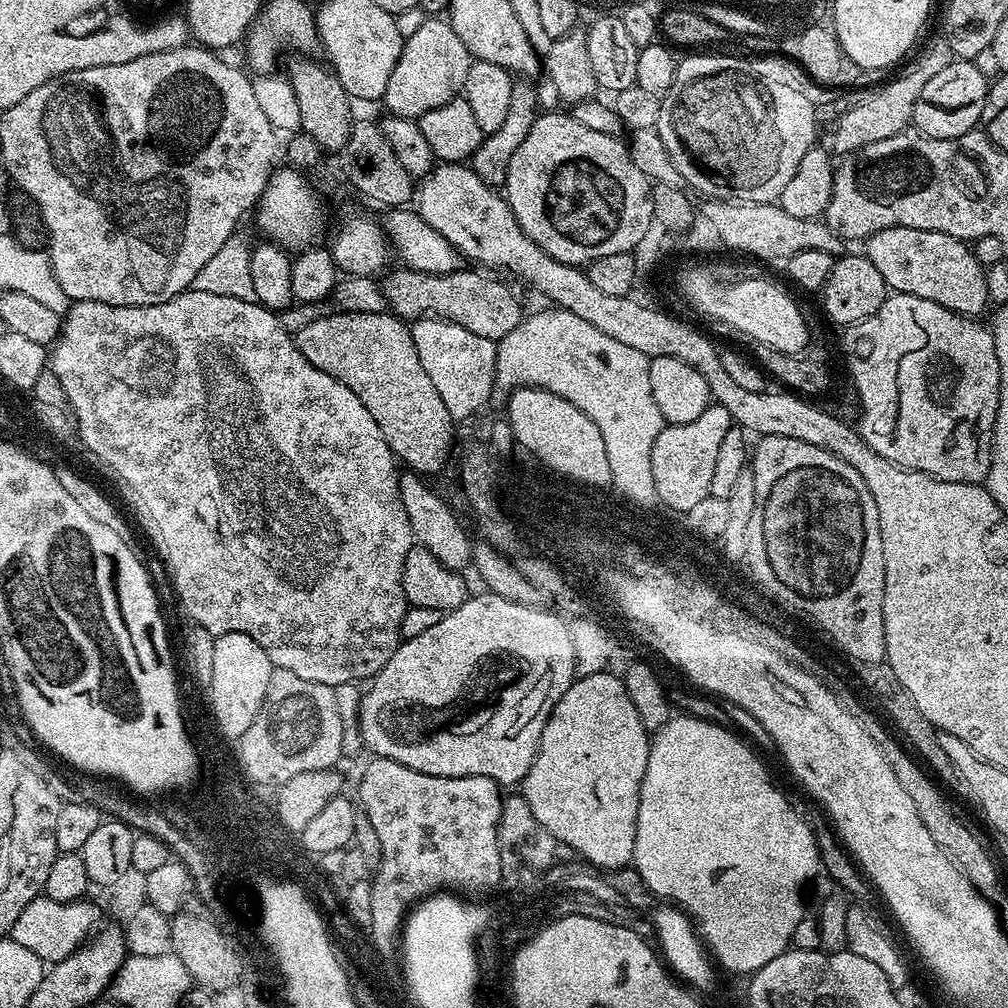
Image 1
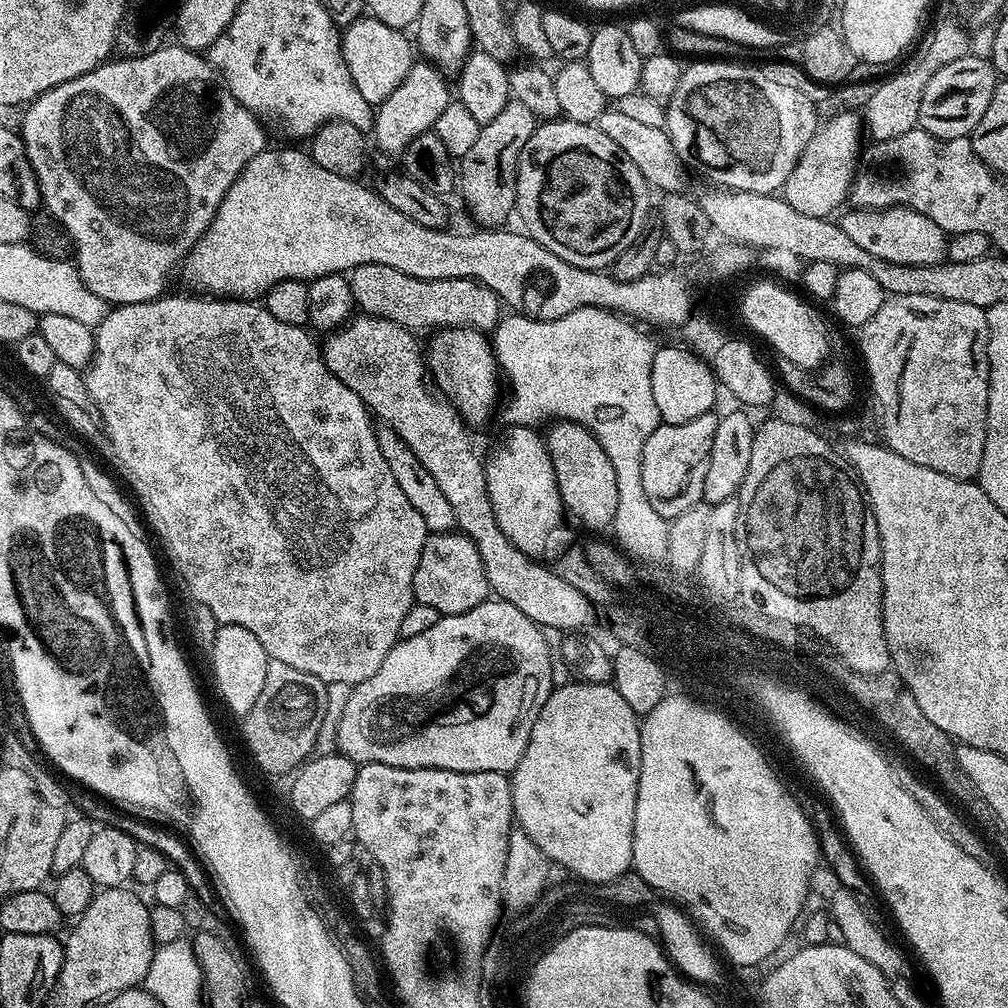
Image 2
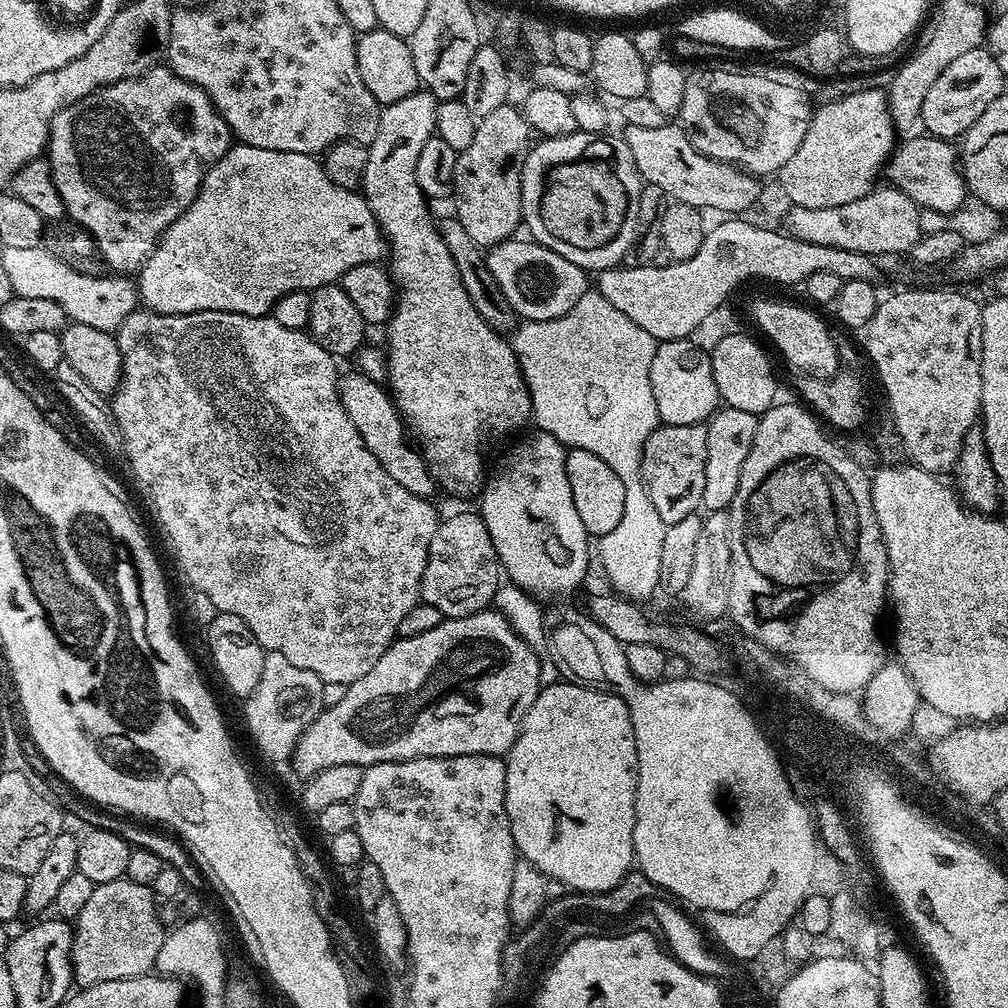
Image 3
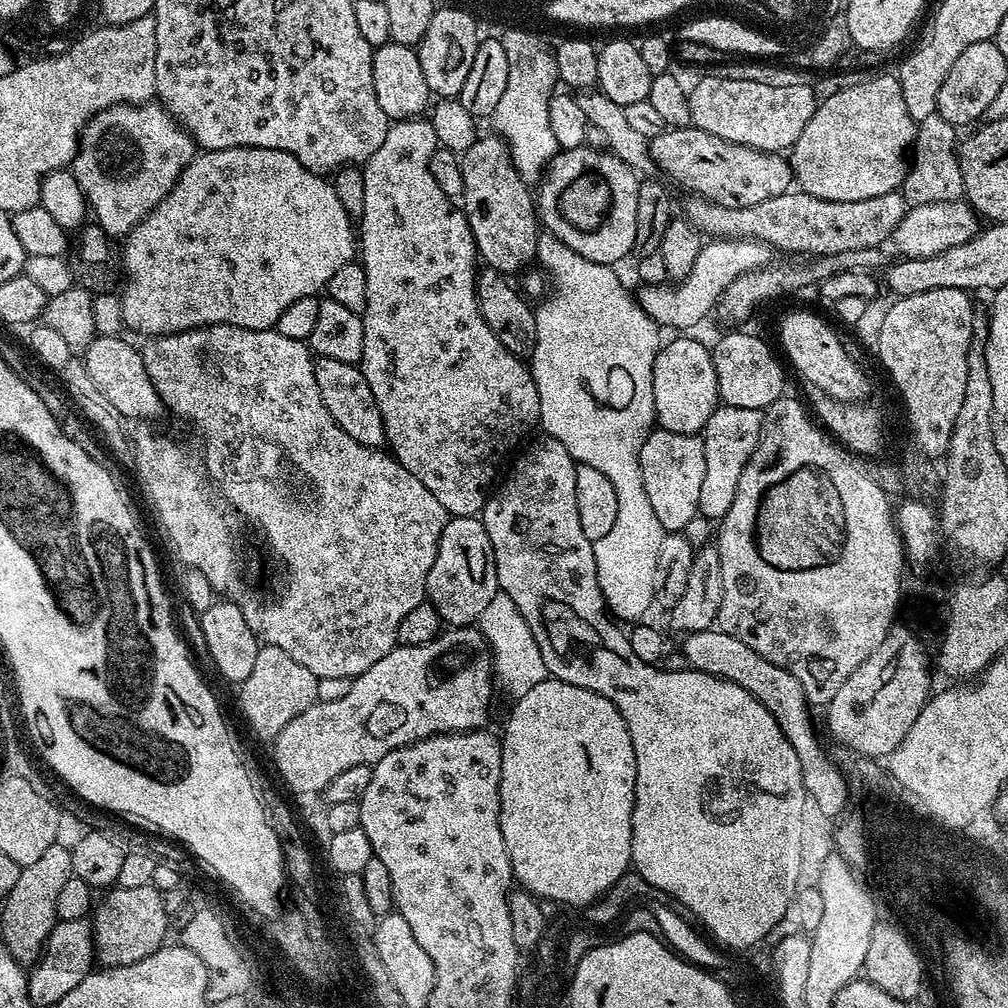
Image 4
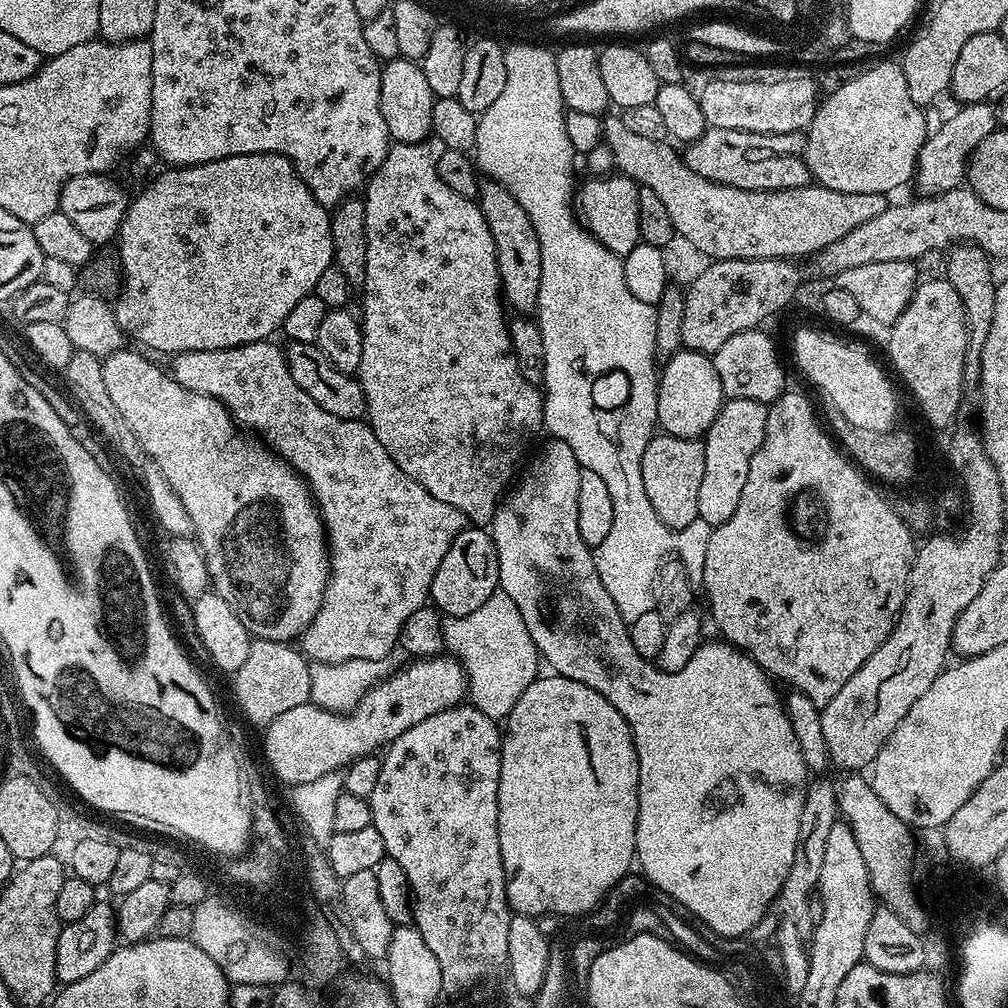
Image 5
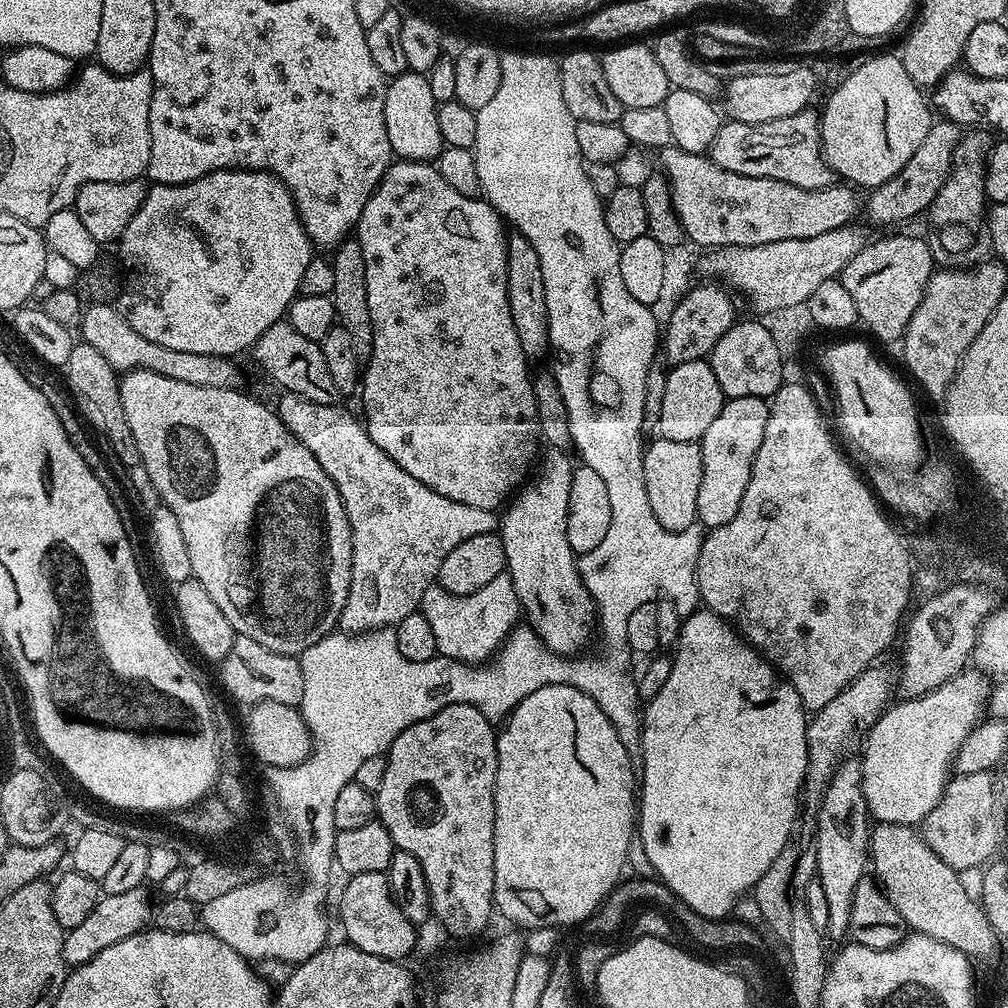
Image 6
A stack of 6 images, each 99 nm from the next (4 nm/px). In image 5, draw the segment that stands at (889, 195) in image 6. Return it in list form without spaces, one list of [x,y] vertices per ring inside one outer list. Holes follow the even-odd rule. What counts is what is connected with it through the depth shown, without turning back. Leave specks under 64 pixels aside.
[[[991,103],[966,104],[957,107],[957,112],[949,120],[940,124],[940,129],[933,131],[920,148],[920,159],[914,173],[914,185],[921,197],[940,196],[961,187],[968,175],[968,160],[972,152],[990,133],[997,131],[998,112]]]

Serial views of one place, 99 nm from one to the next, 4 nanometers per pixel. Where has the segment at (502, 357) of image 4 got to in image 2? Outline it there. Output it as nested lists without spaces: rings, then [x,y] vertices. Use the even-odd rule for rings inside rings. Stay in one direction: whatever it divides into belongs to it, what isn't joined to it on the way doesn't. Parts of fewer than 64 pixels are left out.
[[[427,62],[413,63],[410,74],[402,78],[402,86],[390,94],[374,112],[374,133],[376,144],[384,152],[403,153],[404,147],[418,134],[433,131],[436,127],[438,114],[446,110],[450,102],[448,84],[445,73],[441,72],[434,64]],[[445,328],[437,331],[437,335],[429,344],[426,344],[426,367],[434,381],[435,387],[447,399],[451,400],[460,417],[464,419],[465,425],[484,424],[492,416],[492,411],[497,411],[496,395],[502,388],[502,373],[496,363],[496,354],[492,350],[492,341],[483,332],[474,328]]]

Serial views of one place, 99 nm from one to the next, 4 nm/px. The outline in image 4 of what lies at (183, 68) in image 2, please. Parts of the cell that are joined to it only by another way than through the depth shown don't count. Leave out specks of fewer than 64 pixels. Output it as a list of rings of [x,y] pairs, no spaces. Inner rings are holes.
[[[149,102],[147,104],[115,104],[112,108],[104,108],[103,111],[97,112],[95,116],[89,116],[88,123],[84,125],[78,141],[78,151],[76,157],[72,159],[70,171],[72,177],[78,182],[78,186],[82,190],[82,194],[86,198],[91,215],[96,216],[95,223],[98,225],[99,231],[103,232],[109,238],[127,237],[134,226],[141,224],[145,218],[155,210],[158,202],[162,202],[162,198],[166,198],[166,194],[176,185],[176,179],[182,174],[184,167],[192,161],[192,157],[197,155],[198,145],[193,140],[192,135],[187,132],[180,124],[176,123],[176,119],[172,117],[165,108],[161,108],[159,103]]]

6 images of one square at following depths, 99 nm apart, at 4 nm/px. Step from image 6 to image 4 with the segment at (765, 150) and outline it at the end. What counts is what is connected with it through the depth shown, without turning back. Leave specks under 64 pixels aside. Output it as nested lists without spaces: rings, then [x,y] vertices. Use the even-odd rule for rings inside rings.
[[[695,126],[668,128],[649,143],[648,152],[653,165],[661,168],[678,187],[692,192],[688,194],[693,197],[727,208],[758,206],[758,202],[787,192],[794,184],[791,163],[783,155],[726,142],[726,138],[706,134],[706,130]]]

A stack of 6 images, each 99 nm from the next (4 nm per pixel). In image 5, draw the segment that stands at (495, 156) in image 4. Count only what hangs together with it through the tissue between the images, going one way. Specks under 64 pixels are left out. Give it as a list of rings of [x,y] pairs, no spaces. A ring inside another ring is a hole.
[[[485,179],[478,191],[478,203],[490,230],[490,238],[494,238],[494,250],[498,258],[498,274],[502,299],[509,309],[516,314],[532,314],[538,302],[538,286],[542,286],[542,250],[538,242],[538,234],[534,234],[534,226],[518,206],[514,194],[504,189],[503,184]]]

